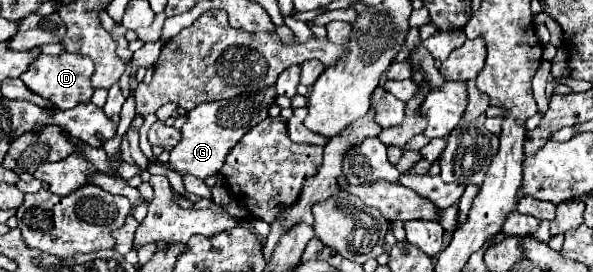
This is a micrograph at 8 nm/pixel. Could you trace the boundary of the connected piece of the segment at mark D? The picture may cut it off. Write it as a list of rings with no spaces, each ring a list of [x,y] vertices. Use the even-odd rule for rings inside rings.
[[[60,54],[60,56],[38,56],[36,62],[24,72],[20,78],[30,88],[30,92],[50,100],[56,108],[74,108],[76,104],[86,104],[90,102],[94,88],[92,88],[92,78],[94,74],[94,62],[86,56],[74,56],[74,54]]]

